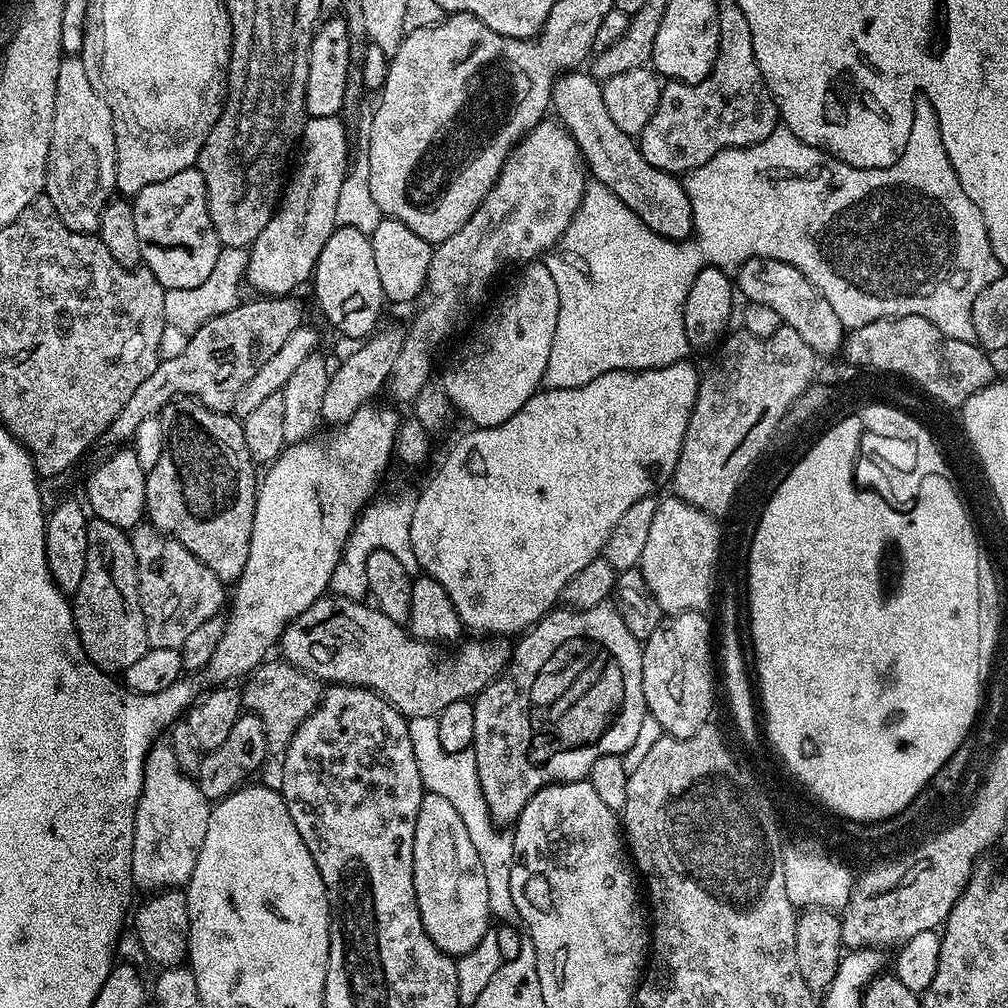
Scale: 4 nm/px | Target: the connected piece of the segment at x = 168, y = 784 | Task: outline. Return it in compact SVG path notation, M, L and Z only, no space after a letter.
M153 743L144 760L144 781L134 814L134 846L132 847L132 883L137 889L145 888L145 893L157 890L180 890L194 874L202 842L206 838L208 819L212 813L210 801L189 773L183 772L167 743Z

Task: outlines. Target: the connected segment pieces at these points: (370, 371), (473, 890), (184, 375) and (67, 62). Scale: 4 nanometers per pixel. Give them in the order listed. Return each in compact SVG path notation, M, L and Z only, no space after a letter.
M403 325L379 329L361 343L355 354L339 361L336 366L338 368L331 371L330 380L322 398L320 418L324 422L327 421L332 424L331 426L342 426L354 413L371 401L368 399L381 387L383 389L387 385L398 354L402 350L406 333Z
M425 791L422 806L418 810L418 822L414 826L414 890L416 905L422 918L426 934L446 953L447 956L459 958L474 950L483 936L490 931L488 920L493 919L490 899L487 893L486 875L479 861L478 851L470 840L469 831L446 798L439 794Z
M293 298L281 299L280 308L276 308L275 299L256 299L260 300L252 300L249 304L240 302L228 312L210 318L197 332L189 335L182 354L161 360L154 374L150 374L150 378L146 378L146 382L134 390L130 402L126 402L118 418L114 418L107 430L106 440L116 444L112 446L131 441L143 420L155 417L169 400L179 396L195 398L215 412L231 413L242 386L250 380L260 364L278 353L286 338L302 324L300 304Z
M79 58L61 59L54 98L54 122L48 147L48 161L44 175L44 192L62 222L75 232L95 233L99 226L100 212L110 200L116 187L116 130L112 111L99 87L86 78L86 66Z

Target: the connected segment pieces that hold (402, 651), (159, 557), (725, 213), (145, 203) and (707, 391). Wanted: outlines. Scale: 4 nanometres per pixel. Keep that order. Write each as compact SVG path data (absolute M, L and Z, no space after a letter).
M321 594L305 608L298 618L290 621L278 641L278 652L287 663L309 672L321 682L333 684L355 684L377 692L389 700L406 718L413 716L437 717L450 702L475 697L487 684L492 683L504 671L510 659L510 644L504 638L468 638L459 645L453 656L439 660L431 643L416 639L401 625L395 624L380 609L358 600L347 600L345 596Z
M141 522L131 529L130 539L136 559L136 589L140 595L140 609L144 615L148 643L154 648L180 649L186 634L190 634L194 626L198 626L206 618L217 615L221 611L220 606L223 602L225 605L226 602L225 585L202 561L194 558L194 554L186 550L186 546L182 546L170 536L165 536L163 532L147 522Z
M923 94L917 95L916 99L913 100L912 105L914 106L914 122L910 126L910 138L904 145L904 151L901 152L898 162L894 162L894 166L889 168L855 168L850 166L846 162L837 160L836 157L828 155L827 152L822 152L820 149L810 146L809 144L802 143L795 134L791 132L789 128L783 126L777 126L775 130L770 134L770 138L766 138L762 142L752 144L748 148L724 148L718 154L714 154L714 158L710 158L710 162L706 162L702 166L698 166L692 172L687 173L686 179L683 181L686 194L689 196L690 206L692 207L692 218L693 218L693 233L694 239L668 240L665 236L660 236L655 233L654 230L650 229L631 211L627 208L614 193L607 188L606 185L597 182L592 182L587 185L584 189L584 197L580 203L579 210L574 214L574 218L570 222L570 226L560 235L559 240L556 241L554 247L547 253L546 263L550 274L554 278L554 286L558 286L558 326L552 328L552 345L550 346L550 358L544 365L544 388L577 388L582 386L586 382L594 382L594 378L598 378L602 374L607 372L627 372L629 370L643 370L645 368L664 368L667 364L676 364L682 358L681 353L676 353L676 348L689 347L687 335L684 333L683 324L683 308L688 293L690 292L691 284L695 280L695 276L699 274L700 269L712 265L715 268L723 270L732 270L737 266L745 264L746 261L751 260L753 256L760 256L764 260L777 260L778 262L786 262L790 266L797 268L808 281L811 282L818 291L824 295L825 298L830 302L830 306L834 306L834 314L838 314L838 318L842 321L845 329L851 330L854 328L861 328L866 326L870 322L875 320L886 320L894 316L921 316L926 318L926 322L930 322L934 326L938 326L938 330L942 330L942 334L946 334L948 339L957 340L958 342L973 342L975 341L976 335L974 334L974 322L972 321L972 311L974 310L974 298L978 298L978 294L982 294L982 290L990 282L994 282L1002 274L1002 269L998 258L994 258L994 250L990 246L990 238L988 237L988 231L986 230L986 222L982 218L982 214L978 210L978 206L974 206L974 202L970 202L970 198L966 194L966 190L962 190L962 182L958 182L958 174L954 174L954 166L950 162L950 158L946 154L946 146L942 142L942 132L938 126L938 114L934 114L934 106Z
M199 167L178 170L178 174L170 174L170 178L162 178L162 182L150 182L150 186L142 186L142 190L131 197L130 203L143 267L148 268L154 274L154 278L158 278L162 287L166 290L192 288L210 276L214 264L218 262L222 245L214 230L214 222L210 222L206 182L202 178Z
M782 326L770 338L758 338L754 334L737 330L723 341L724 349L716 365L700 381L700 389L686 426L686 438L682 442L676 468L670 473L671 491L682 500L693 500L704 508L722 509L736 486L740 472L749 471L768 444L772 435L777 435L780 420L788 408L813 383L816 372L817 353L806 342L798 330Z

